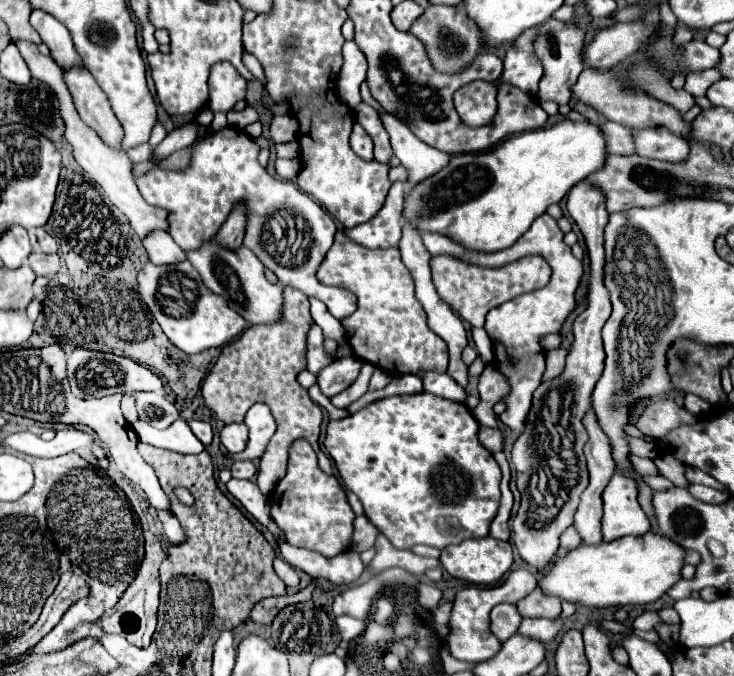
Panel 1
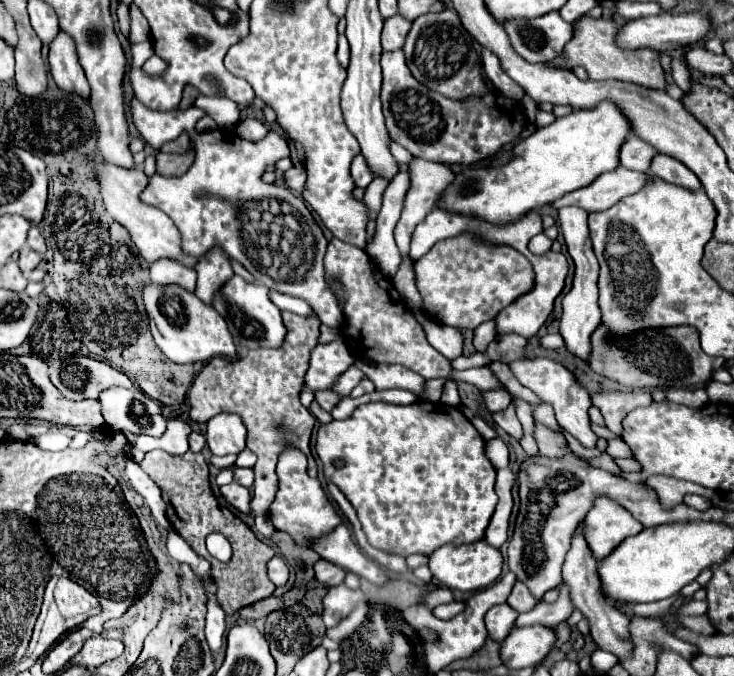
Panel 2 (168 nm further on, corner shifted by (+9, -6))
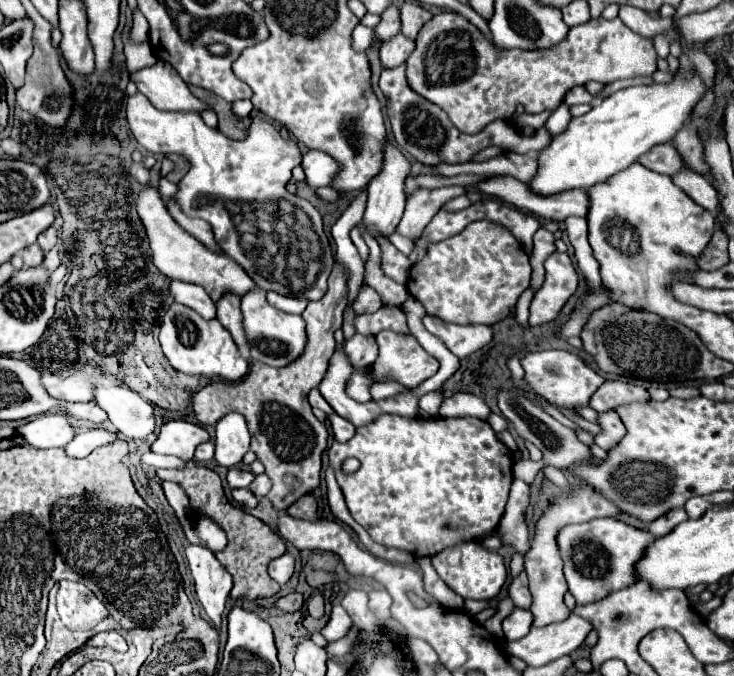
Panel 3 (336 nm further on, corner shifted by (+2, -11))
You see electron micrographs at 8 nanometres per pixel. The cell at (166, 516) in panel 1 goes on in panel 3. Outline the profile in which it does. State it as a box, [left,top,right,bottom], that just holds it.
[186,546,232,628]

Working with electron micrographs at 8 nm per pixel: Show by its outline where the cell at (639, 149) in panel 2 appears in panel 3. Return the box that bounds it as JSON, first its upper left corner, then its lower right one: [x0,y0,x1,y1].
[638,144,686,176]

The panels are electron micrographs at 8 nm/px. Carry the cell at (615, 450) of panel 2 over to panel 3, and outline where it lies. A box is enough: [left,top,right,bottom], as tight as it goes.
[594,410,624,450]

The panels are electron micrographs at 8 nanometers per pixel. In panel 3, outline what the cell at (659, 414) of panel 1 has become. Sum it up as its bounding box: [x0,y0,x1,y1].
[590,378,650,412]

